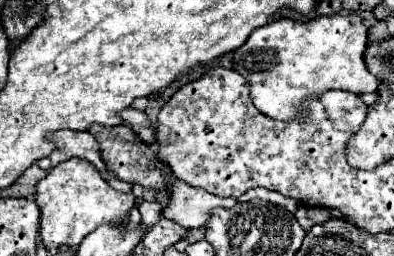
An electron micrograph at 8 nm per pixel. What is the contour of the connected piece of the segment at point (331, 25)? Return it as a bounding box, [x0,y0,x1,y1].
[232,16,378,120]

